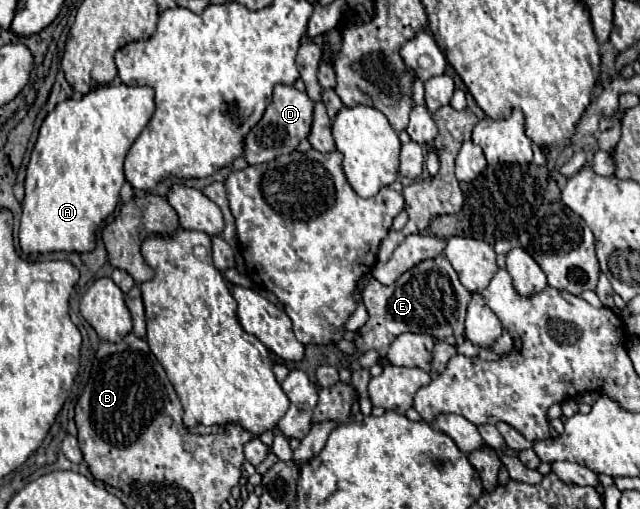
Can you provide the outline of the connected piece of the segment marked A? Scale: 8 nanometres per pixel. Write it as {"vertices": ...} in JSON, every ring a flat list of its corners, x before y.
{"vertices":[[109,84,85,94,81,100,65,100,47,114,41,124,37,144,31,152,25,178,25,198,19,244,25,254,47,254,47,252,91,252,95,250,95,232,103,220,115,210,119,190,125,184,123,160,143,132,155,112,155,94,151,88]]}

